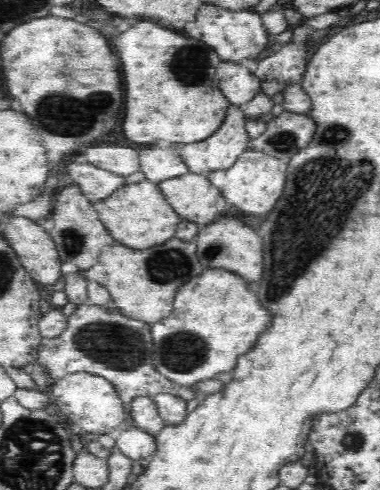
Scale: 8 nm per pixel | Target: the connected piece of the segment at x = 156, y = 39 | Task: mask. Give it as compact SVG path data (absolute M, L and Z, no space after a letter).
M138 20L122 34L114 36L114 46L122 64L124 76L124 134L137 144L148 145L158 140L176 144L198 142L216 132L223 122L229 100L220 91L215 64L220 61L217 52L205 42L192 36L182 36L174 30L162 28L152 20Z

